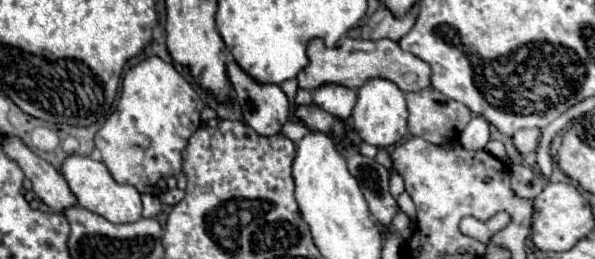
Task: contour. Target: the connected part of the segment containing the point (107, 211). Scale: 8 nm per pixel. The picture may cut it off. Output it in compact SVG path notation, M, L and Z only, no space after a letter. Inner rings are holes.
M71 154L67 156L67 160L61 166L61 174L67 180L71 192L77 196L79 206L103 216L109 222L115 224L123 224L123 222L135 222L141 218L141 196L133 186L123 186L117 184L113 180L113 176L109 174L107 166L103 162L95 162L89 156L79 156L79 154Z

